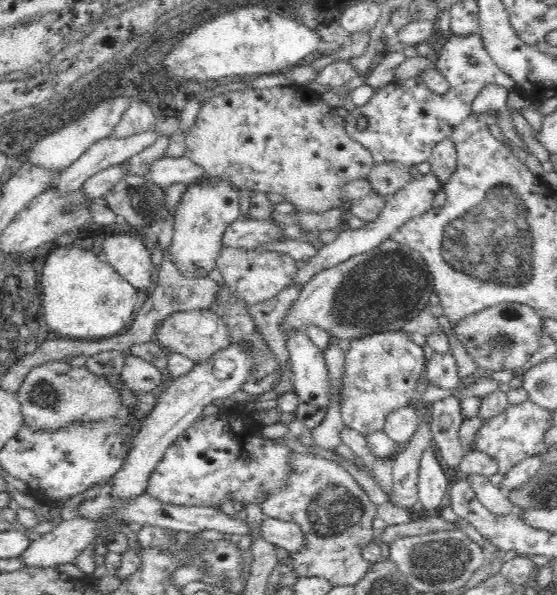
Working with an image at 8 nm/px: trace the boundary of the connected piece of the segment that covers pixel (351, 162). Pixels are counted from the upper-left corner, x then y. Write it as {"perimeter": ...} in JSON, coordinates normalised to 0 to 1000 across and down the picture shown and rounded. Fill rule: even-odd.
{"perimeter":[[[551,143],[494,145],[472,150],[445,148],[442,151],[397,156],[372,166],[361,176],[352,200],[350,210],[343,213],[334,234],[334,264],[341,271],[357,277],[379,299],[404,299],[404,303],[411,303],[429,321],[443,318],[451,319],[451,324],[492,324],[504,328],[515,334],[515,341],[530,346],[537,358],[578,358],[592,351],[605,351],[616,338],[612,336],[612,314],[623,311],[628,304],[659,299],[675,277],[670,264],[641,237],[627,232],[621,220],[621,203],[605,192],[601,180],[587,175],[576,165],[573,155],[558,151]]]}

